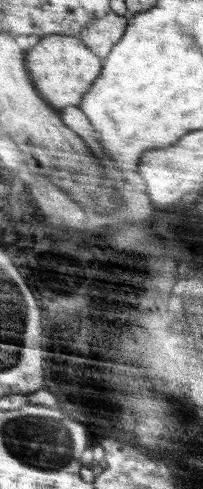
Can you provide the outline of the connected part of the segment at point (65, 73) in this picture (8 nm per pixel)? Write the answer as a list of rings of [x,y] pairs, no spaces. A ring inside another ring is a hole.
[[[52,35],[44,36],[27,56],[29,77],[41,96],[50,107],[57,111],[68,106],[79,105],[83,102],[86,91],[90,91],[96,77],[100,75],[100,59],[90,48],[76,36]]]

